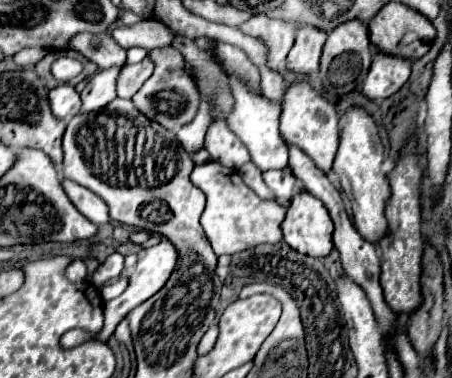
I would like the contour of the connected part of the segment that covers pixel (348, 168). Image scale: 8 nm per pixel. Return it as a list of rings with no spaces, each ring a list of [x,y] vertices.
[[[361,107],[349,109],[345,113],[345,127],[341,131],[341,143],[339,143],[333,169],[339,175],[341,187],[351,201],[353,221],[355,221],[357,231],[361,233],[365,241],[375,243],[375,245],[381,241],[381,237],[389,233],[385,205],[391,197],[391,185],[389,185],[387,175],[381,171],[381,163],[383,163],[383,145],[379,141],[379,131],[377,131],[375,121]]]

